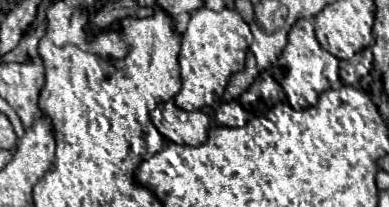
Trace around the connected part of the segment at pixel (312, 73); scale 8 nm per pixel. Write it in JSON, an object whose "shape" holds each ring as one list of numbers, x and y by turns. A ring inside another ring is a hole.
{"shape":[[299,19,293,29,289,31,289,41,287,47,279,57,283,62,279,71,279,83,282,86,289,105,295,110,301,110,309,106,314,106,318,102,321,91,331,89,331,83,339,79,339,59,333,57,329,51,325,51,313,31,313,21],[303,103,303,107,301,107],[297,105,297,107,295,107]]}

